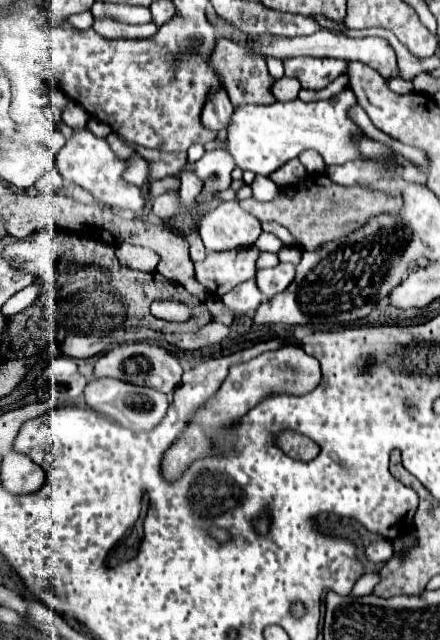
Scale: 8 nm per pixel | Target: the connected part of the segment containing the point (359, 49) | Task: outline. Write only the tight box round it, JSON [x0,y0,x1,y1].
[249,30,399,78]

